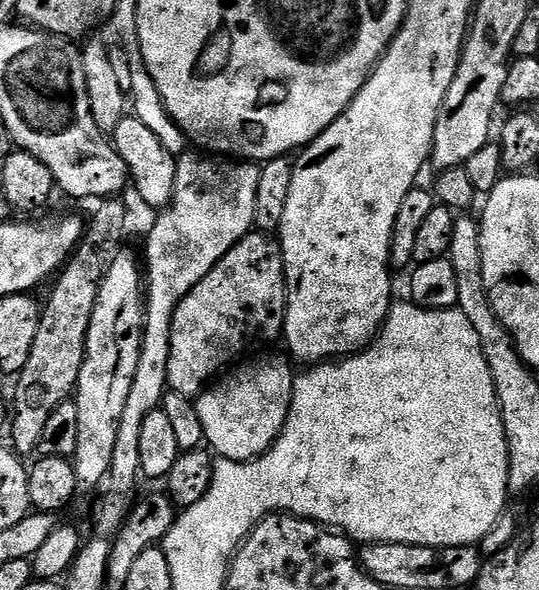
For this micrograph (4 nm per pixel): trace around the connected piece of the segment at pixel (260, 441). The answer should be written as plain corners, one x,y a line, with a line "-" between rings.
269,353
266,357
257,357
246,365
240,365
214,380
196,398
195,404
199,411
199,423
203,423
205,441
218,458
253,461
267,452
281,434
291,407
295,369
292,369
294,366
288,356
280,357
277,353

